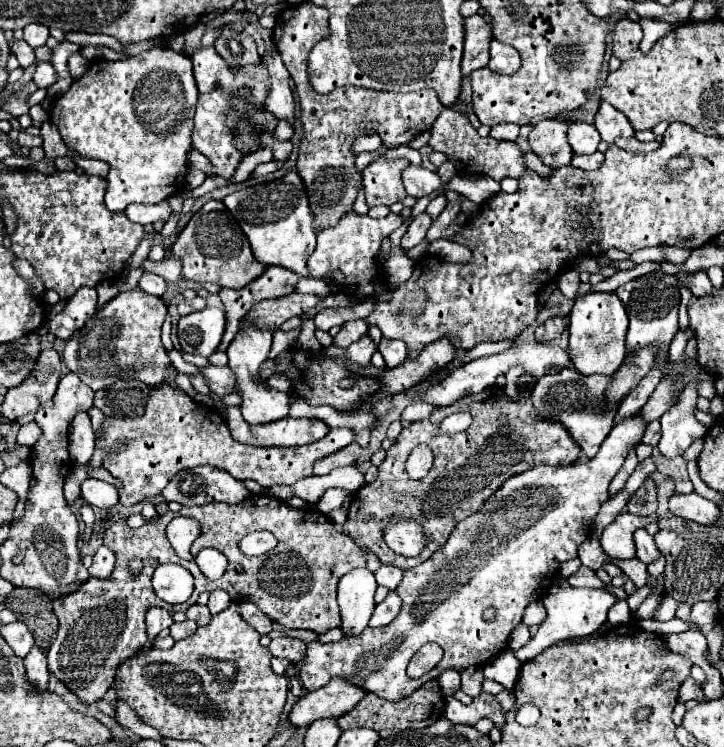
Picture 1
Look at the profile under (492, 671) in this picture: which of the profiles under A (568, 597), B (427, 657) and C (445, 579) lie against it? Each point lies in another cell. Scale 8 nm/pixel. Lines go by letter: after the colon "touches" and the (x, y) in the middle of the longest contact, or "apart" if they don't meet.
A: touches (518, 658)
B: apart
C: touches (494, 656)

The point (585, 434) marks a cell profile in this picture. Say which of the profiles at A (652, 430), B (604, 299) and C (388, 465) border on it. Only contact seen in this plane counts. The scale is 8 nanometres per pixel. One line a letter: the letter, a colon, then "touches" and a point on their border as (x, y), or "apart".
A: apart
B: touches (589, 374)
C: touches (554, 420)

